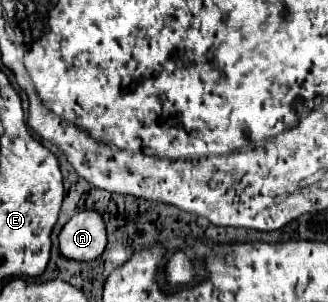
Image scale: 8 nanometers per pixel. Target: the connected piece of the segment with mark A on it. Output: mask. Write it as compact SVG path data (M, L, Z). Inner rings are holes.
M96 211L74 215L60 231L60 253L74 261L94 261L106 247L106 227Z

